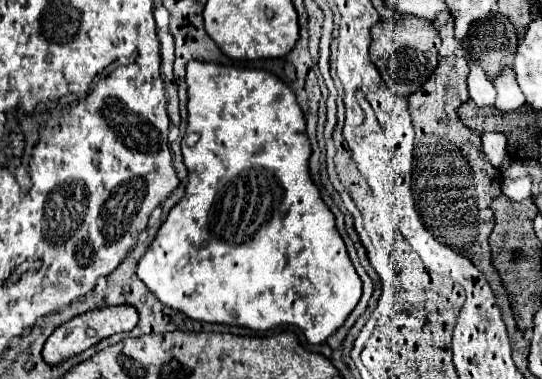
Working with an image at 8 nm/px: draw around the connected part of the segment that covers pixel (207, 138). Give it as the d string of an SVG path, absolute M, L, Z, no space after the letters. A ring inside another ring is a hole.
M190 61L186 69L186 83L188 83L188 131L198 133L198 141L192 147L182 149L184 165L188 169L188 185L182 201L170 211L168 219L162 223L160 231L156 233L154 243L148 247L144 257L138 263L138 277L146 283L146 287L168 307L182 311L190 319L206 321L206 323L220 323L220 325L240 325L252 331L266 331L278 325L296 325L306 335L308 343L318 345L324 343L352 313L362 297L362 281L348 257L346 245L336 229L334 215L326 207L320 197L318 187L310 177L308 159L312 155L310 141L306 137L306 119L296 103L294 91L276 75L264 69L244 69L234 65L218 65L208 61Z

